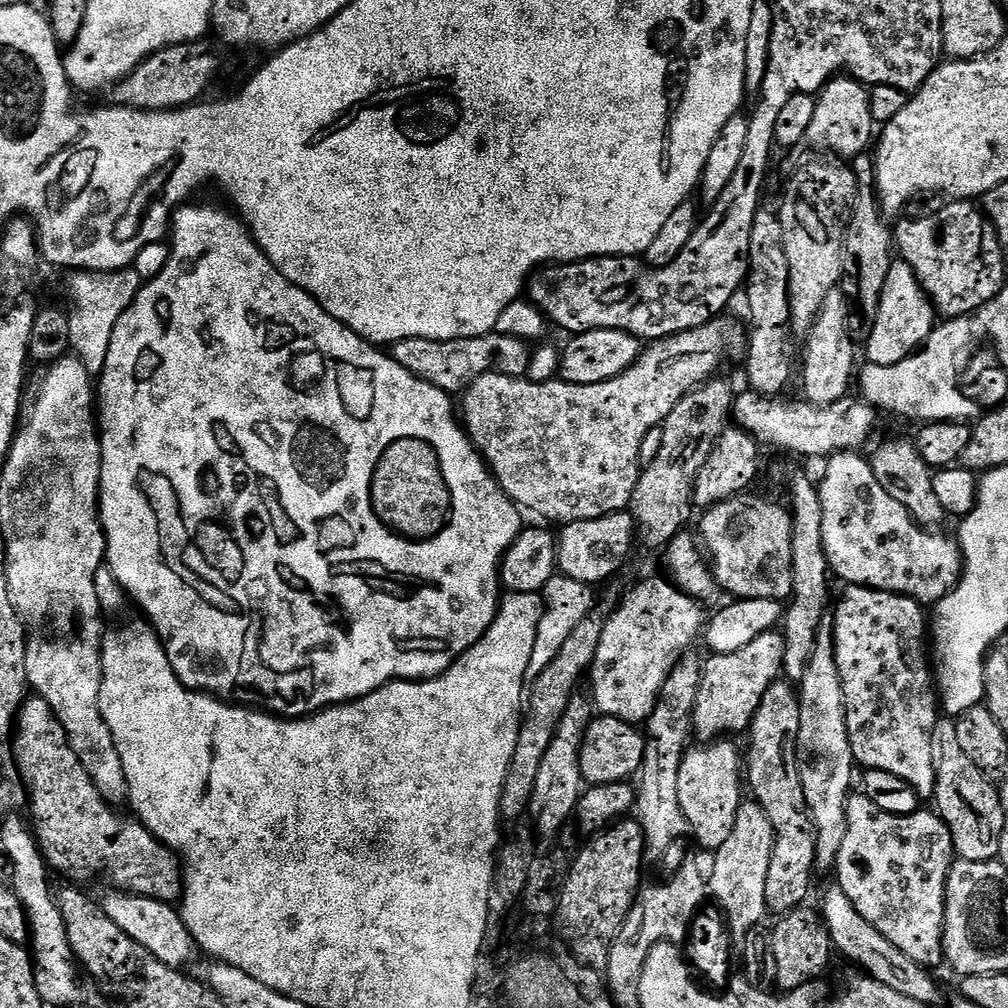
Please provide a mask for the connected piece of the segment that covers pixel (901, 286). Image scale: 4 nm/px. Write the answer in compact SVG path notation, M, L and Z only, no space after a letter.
M893 259L890 274L886 276L886 286L882 290L882 302L878 306L878 318L874 322L874 330L866 342L868 348L867 363L878 366L894 366L911 356L927 340L938 313L932 307L924 288L914 274L914 270L905 260Z

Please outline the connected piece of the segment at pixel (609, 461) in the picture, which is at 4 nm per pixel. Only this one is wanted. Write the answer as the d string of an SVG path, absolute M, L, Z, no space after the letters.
M721 314L708 324L698 326L694 330L679 332L673 336L667 336L661 340L651 341L641 351L640 357L622 374L610 378L606 382L597 384L568 384L566 381L553 378L551 380L533 380L531 378L521 378L519 376L503 376L497 372L487 372L485 376L480 376L474 383L468 385L462 393L464 399L464 416L462 412L462 423L464 431L476 445L480 455L484 457L489 469L494 473L497 482L502 486L502 490L520 505L521 509L537 512L540 516L545 516L548 520L560 520L564 524L573 524L579 520L595 520L597 516L609 516L611 512L623 512L629 507L631 502L631 492L639 480L642 471L640 462L640 447L647 432L652 427L661 427L664 419L674 410L675 404L690 391L699 388L700 385L707 383L721 370L720 363L724 359L736 360L745 355L748 351L748 335L745 325L744 328L736 320L731 320L728 314Z

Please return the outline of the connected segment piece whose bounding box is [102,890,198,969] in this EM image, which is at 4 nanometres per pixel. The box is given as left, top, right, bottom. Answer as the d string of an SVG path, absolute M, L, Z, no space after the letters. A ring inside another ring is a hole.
M108 890L102 896L102 903L110 922L122 926L122 930L126 930L126 934L130 934L138 946L146 946L146 950L150 950L150 954L154 954L154 958L166 966L183 969L184 963L195 954L196 948L198 952L194 934L184 925L184 919L173 905L155 900L153 896L134 896L119 890Z

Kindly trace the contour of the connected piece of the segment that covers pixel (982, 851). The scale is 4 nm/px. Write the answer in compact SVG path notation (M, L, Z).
M941 719L938 724L938 763L936 765L935 811L952 835L952 846L957 857L965 860L994 860L1000 855L1002 830L1006 827L1006 813L1002 810L1002 802L997 785L984 771L978 768L967 756L966 751L958 744L953 721Z

